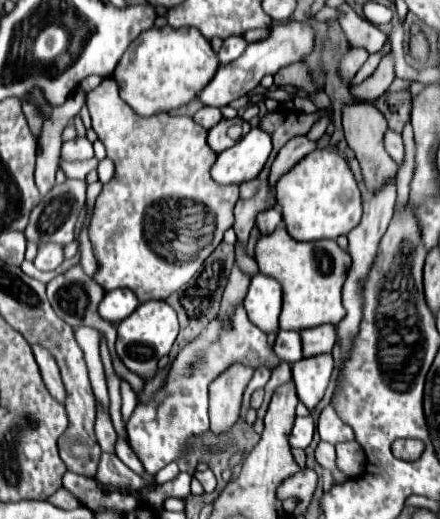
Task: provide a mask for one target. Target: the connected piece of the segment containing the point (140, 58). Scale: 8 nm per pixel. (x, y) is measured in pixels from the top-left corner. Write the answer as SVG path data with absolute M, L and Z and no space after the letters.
M151 28L139 36L123 54L113 78L119 84L121 98L139 114L151 116L171 112L193 100L217 70L217 54L209 40L197 28Z

